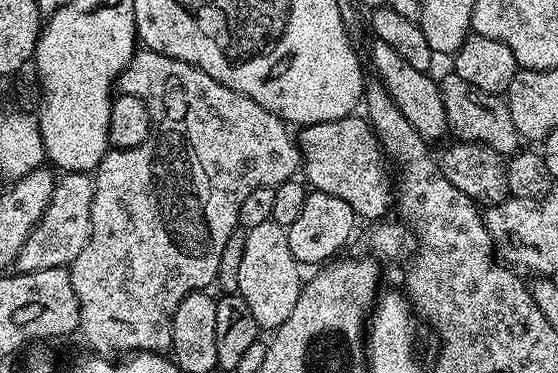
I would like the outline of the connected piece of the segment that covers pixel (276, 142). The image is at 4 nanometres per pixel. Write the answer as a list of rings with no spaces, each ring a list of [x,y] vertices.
[[[146,48],[136,49],[131,62],[123,69],[121,82],[124,87],[130,88],[141,100],[145,100],[145,108],[149,108],[151,122],[159,122],[159,154],[151,154],[151,170],[119,170],[119,178],[107,178],[107,186],[95,186],[93,192],[93,208],[91,209],[91,235],[89,244],[81,248],[81,256],[73,260],[69,267],[73,280],[73,292],[77,292],[79,301],[79,328],[78,333],[92,346],[94,353],[99,356],[130,356],[140,352],[158,354],[171,349],[171,337],[173,336],[173,324],[171,317],[177,312],[177,304],[185,300],[185,296],[192,294],[194,290],[207,290],[216,281],[220,267],[221,252],[239,226],[239,213],[241,203],[245,196],[253,192],[253,188],[262,186],[277,187],[282,182],[290,182],[300,173],[301,159],[299,156],[299,144],[292,127],[284,122],[273,112],[261,108],[257,100],[249,100],[241,92],[233,88],[225,88],[213,76],[201,72],[188,62],[177,60],[173,56],[165,56],[156,50]]]

